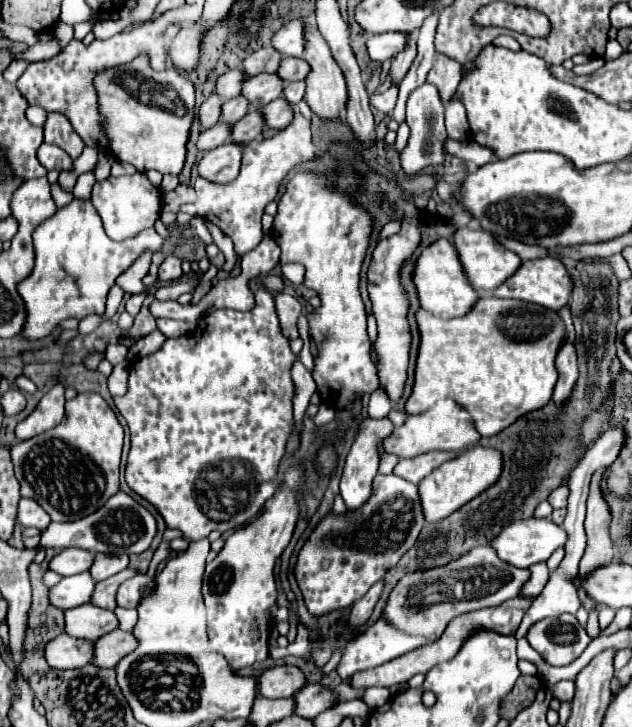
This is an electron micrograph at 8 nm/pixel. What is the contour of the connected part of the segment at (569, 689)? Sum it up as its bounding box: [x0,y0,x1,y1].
[552,680,574,702]

